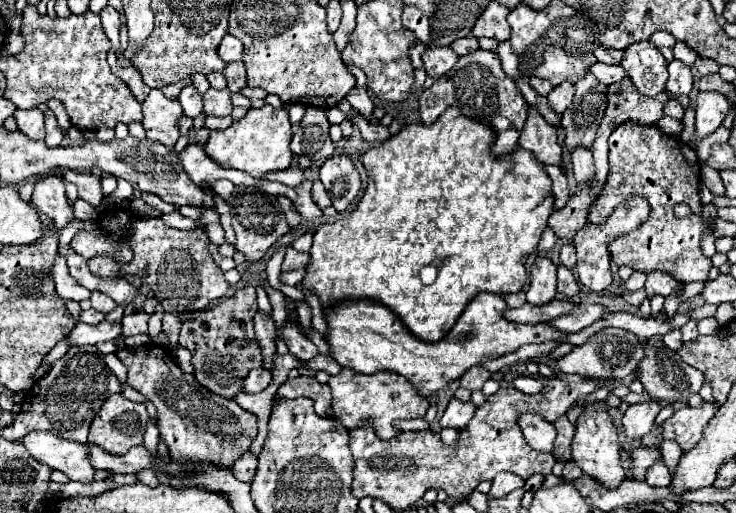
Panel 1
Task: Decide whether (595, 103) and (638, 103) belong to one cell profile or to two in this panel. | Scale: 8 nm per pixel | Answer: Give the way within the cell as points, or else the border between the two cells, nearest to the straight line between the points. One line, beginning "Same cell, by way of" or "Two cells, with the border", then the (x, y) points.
Two cells, with the border (592, 151), (593, 142), (595, 141), (597, 130), (599, 129), (599, 124), (603, 119), (605, 108), (607, 105), (607, 85)

